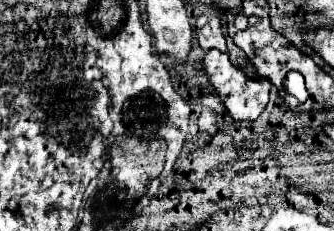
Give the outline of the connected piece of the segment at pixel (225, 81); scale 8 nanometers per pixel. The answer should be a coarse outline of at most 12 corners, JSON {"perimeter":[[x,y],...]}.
{"perimeter":[[212,49],[203,66],[233,120],[255,120],[269,82],[247,78],[227,53]]}

